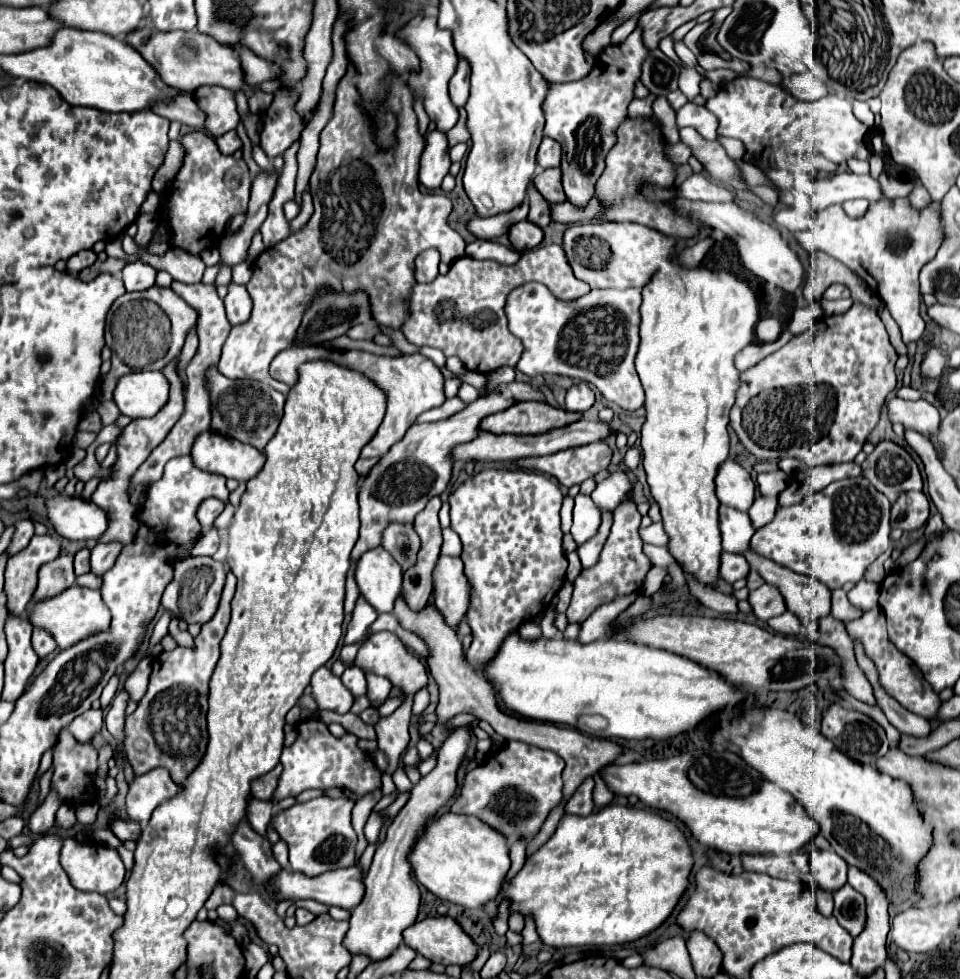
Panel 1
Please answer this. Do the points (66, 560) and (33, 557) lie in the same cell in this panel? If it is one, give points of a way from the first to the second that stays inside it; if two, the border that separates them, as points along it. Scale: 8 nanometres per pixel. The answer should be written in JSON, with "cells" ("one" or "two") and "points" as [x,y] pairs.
{"cells":"two","points":[[31,604],[34,591],[36,590],[38,584],[39,570],[46,563],[49,563],[50,561],[57,559],[61,555]]}

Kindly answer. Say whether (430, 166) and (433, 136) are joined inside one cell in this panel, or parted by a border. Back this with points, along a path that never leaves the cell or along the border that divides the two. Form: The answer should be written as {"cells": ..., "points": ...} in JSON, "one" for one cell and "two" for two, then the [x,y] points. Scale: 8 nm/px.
{"cells":"one","points":[[427,162],[431,152]]}

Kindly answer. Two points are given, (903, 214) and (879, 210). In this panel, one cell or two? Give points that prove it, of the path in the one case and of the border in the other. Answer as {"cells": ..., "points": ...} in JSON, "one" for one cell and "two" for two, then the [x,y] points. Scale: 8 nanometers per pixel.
{"cells":"one","points":[[900,215]]}

